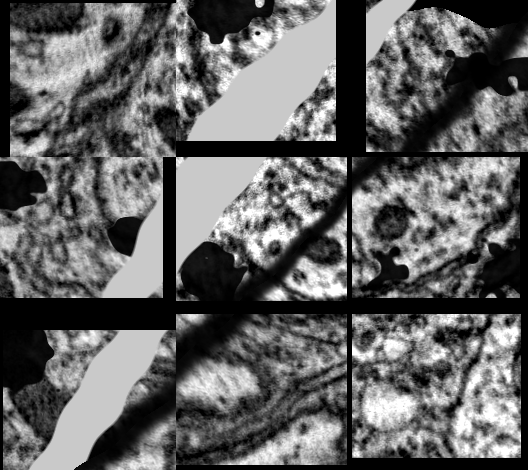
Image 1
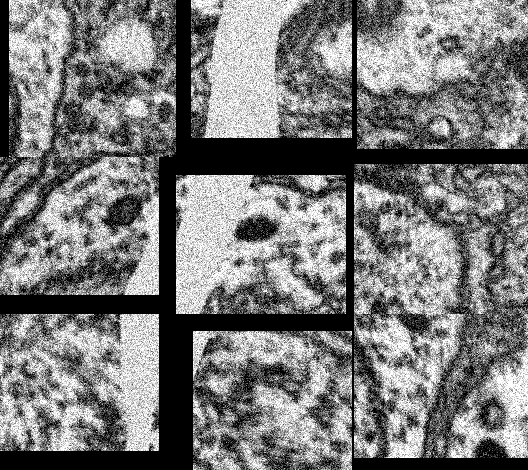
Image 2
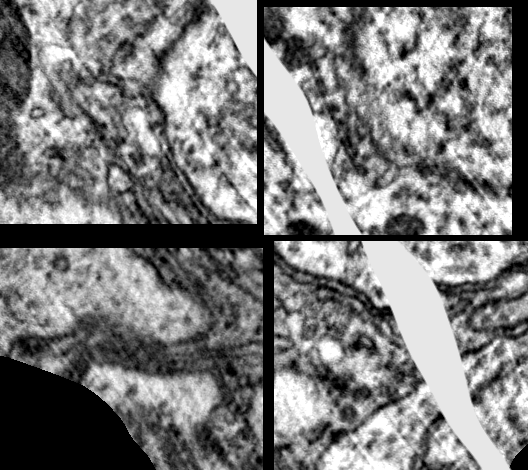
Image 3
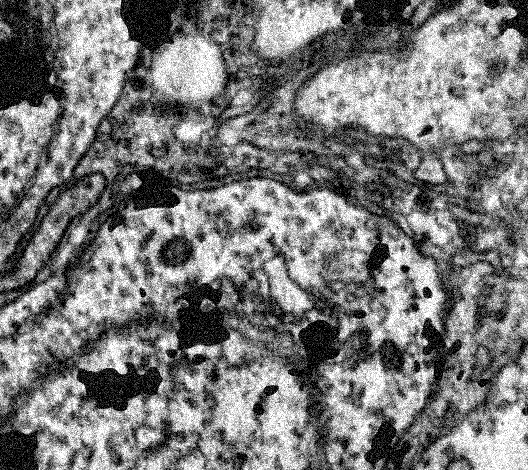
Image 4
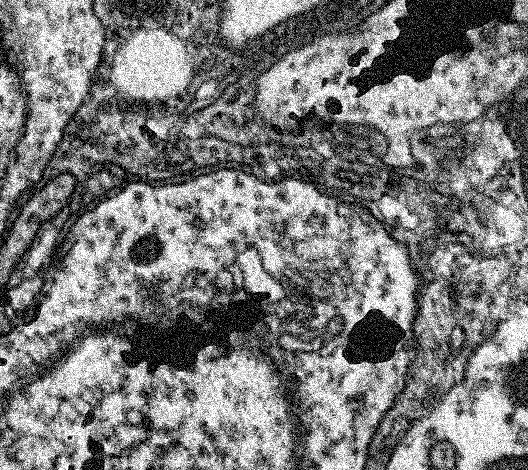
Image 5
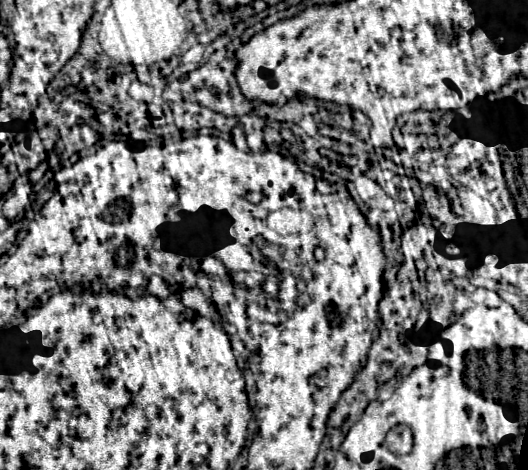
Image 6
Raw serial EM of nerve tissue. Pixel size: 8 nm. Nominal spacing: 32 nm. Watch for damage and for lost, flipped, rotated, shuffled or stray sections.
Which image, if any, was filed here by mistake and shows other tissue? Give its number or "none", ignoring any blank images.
none

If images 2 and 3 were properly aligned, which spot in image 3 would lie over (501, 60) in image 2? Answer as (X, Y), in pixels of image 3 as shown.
(30, 190)

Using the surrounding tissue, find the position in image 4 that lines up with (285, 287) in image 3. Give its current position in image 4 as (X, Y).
(258, 158)

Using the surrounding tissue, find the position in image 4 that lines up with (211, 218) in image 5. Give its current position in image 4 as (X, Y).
(240, 225)

